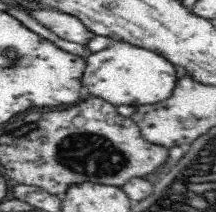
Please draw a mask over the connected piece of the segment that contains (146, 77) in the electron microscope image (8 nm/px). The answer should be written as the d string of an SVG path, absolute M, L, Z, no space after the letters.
M114 41L100 52L90 53L85 59L82 86L92 96L98 96L114 106L126 104L149 105L169 99L177 83L175 64L156 52L138 48L138 45L124 41Z

